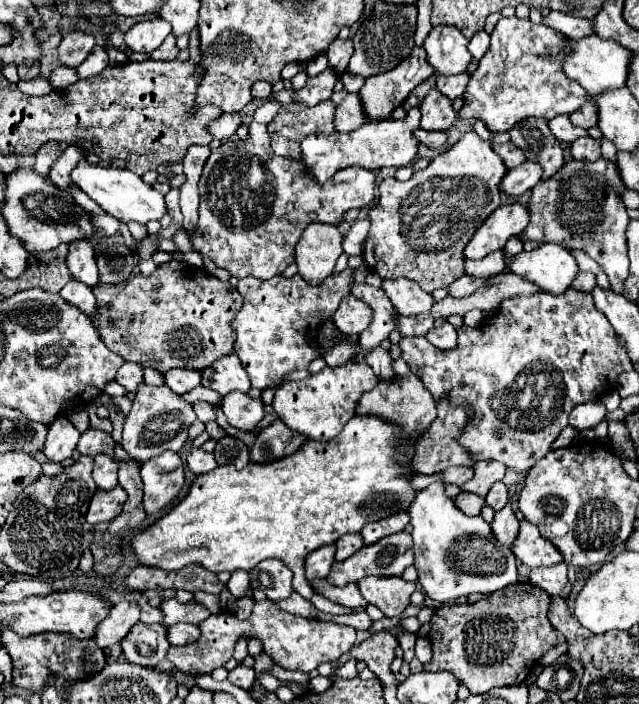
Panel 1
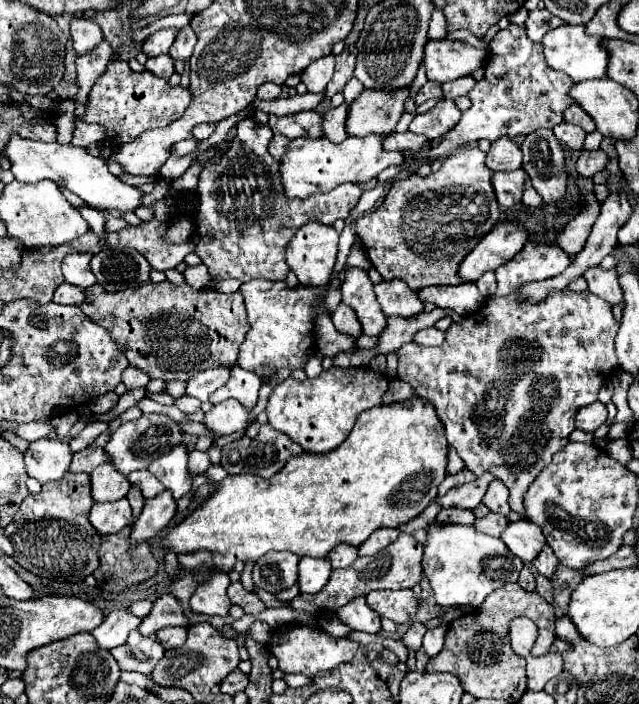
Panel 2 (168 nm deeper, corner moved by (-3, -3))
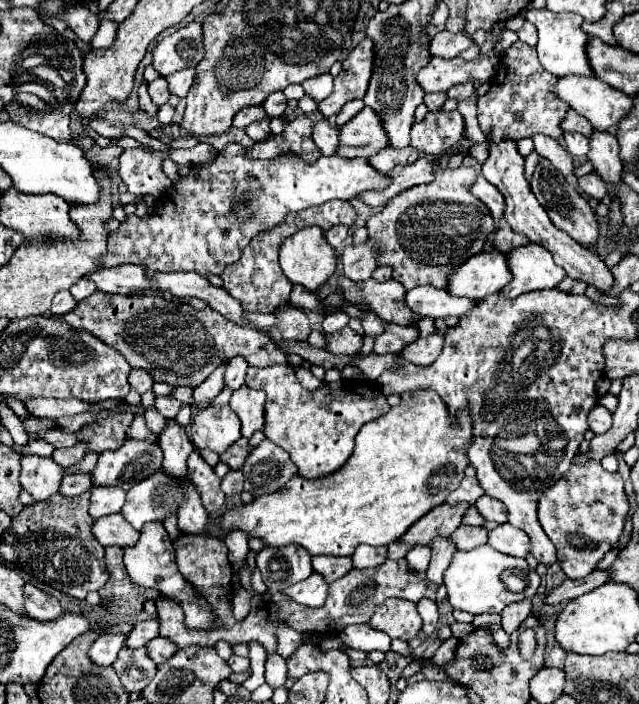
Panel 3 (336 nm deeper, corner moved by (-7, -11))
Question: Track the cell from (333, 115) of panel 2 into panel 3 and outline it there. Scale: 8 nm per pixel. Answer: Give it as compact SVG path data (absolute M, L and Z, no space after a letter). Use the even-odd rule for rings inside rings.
M327 119L319 121L313 125L313 141L317 145L317 149L321 151L321 155L333 155L337 149L337 141L339 141L339 133L337 129L333 129L329 125Z

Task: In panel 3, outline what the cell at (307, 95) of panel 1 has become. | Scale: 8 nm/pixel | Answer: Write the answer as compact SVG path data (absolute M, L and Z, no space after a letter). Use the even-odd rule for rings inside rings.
M257 105L257 107L245 107L245 109L237 111L237 115L233 117L233 127L245 129L247 125L251 125L253 121L259 121L259 119L265 119L265 111L263 111L261 105Z

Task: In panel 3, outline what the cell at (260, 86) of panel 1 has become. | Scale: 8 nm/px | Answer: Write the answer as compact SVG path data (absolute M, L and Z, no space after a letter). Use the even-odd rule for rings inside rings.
M281 91L269 95L265 99L265 103L263 103L263 109L265 109L265 113L269 117L283 117L285 111L287 111L287 99L285 99L285 95Z

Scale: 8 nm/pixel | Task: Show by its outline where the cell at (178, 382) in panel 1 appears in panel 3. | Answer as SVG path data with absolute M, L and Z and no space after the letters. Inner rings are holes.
M233 357L229 363L227 363L227 373L225 373L225 385L231 387L233 391L239 389L243 383L245 383L245 371L247 371L247 363L245 359L241 357Z

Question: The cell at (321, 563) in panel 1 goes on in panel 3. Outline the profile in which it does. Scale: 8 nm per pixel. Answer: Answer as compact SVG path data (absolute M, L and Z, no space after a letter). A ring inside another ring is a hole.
M313 573L305 581L289 587L289 591L283 591L289 599L305 605L305 607L323 607L327 597L327 583L321 579L321 575Z

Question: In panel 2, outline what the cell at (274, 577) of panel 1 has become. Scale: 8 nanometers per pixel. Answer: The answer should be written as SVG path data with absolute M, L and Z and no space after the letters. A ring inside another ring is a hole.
M269 551L253 567L255 587L273 595L297 583L299 557L289 551Z

